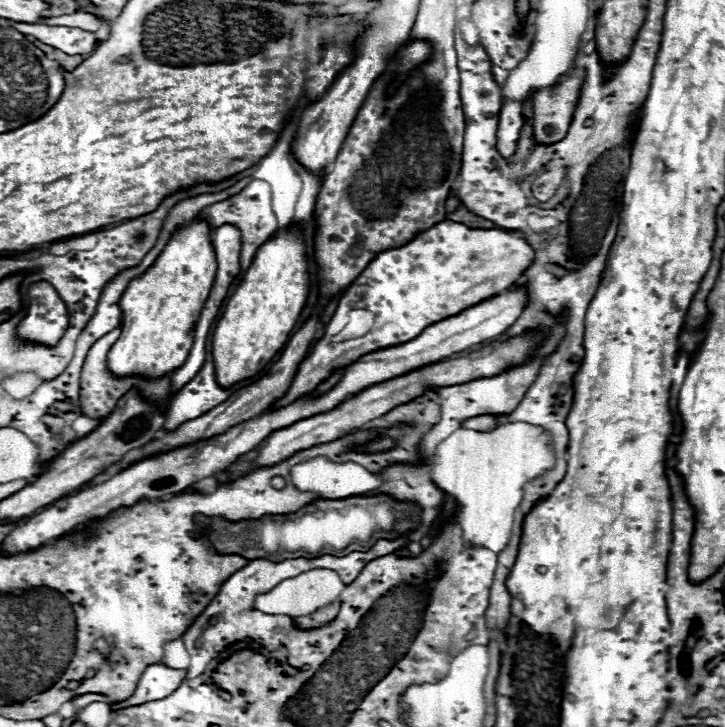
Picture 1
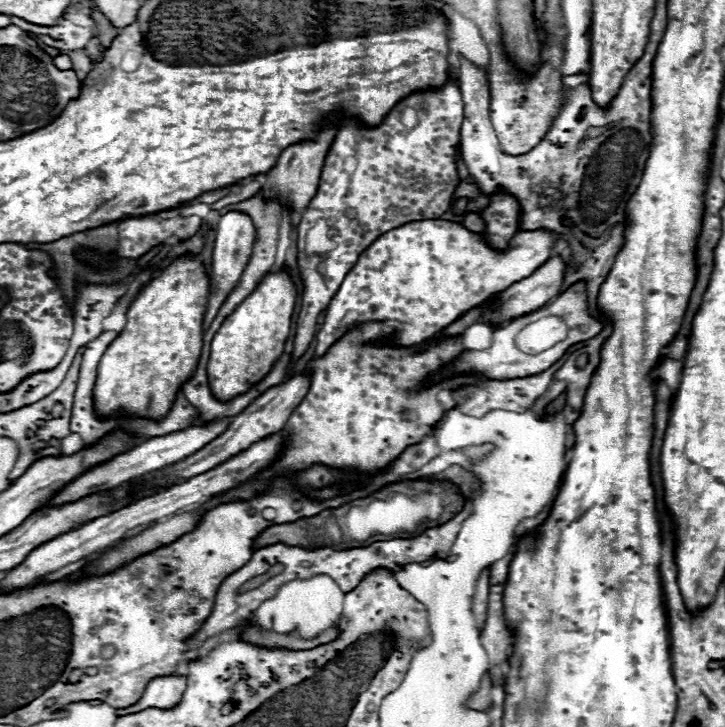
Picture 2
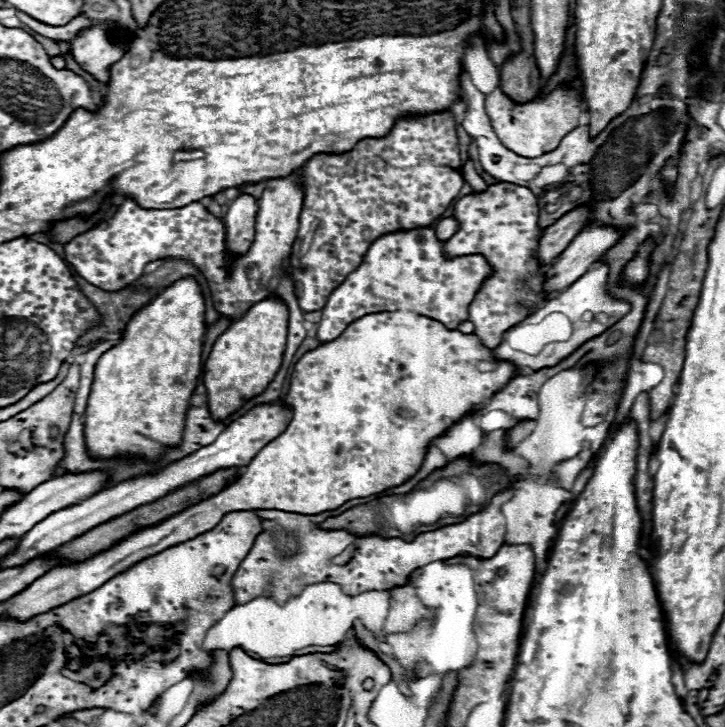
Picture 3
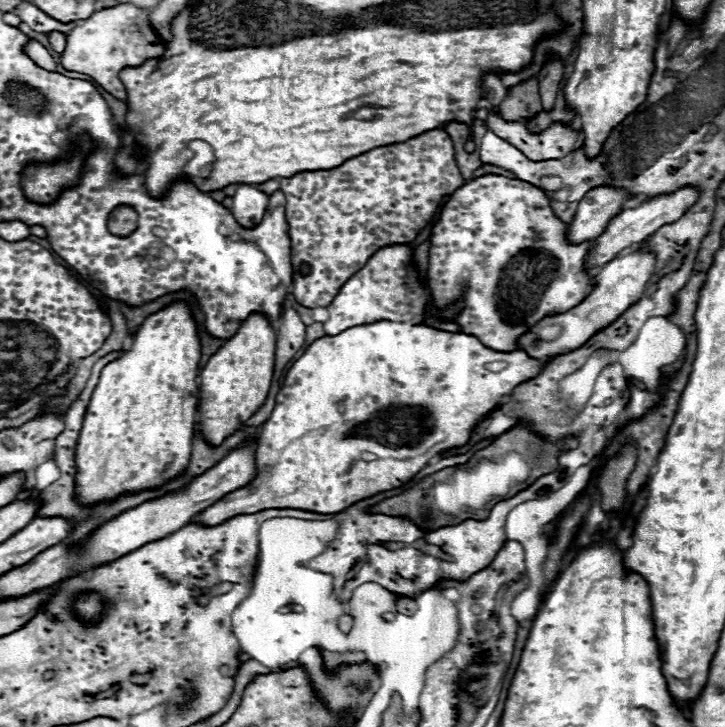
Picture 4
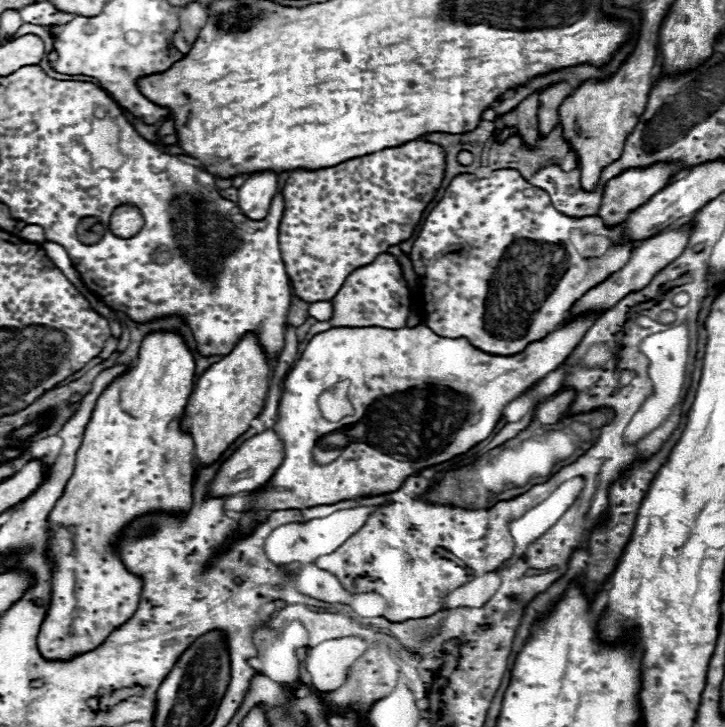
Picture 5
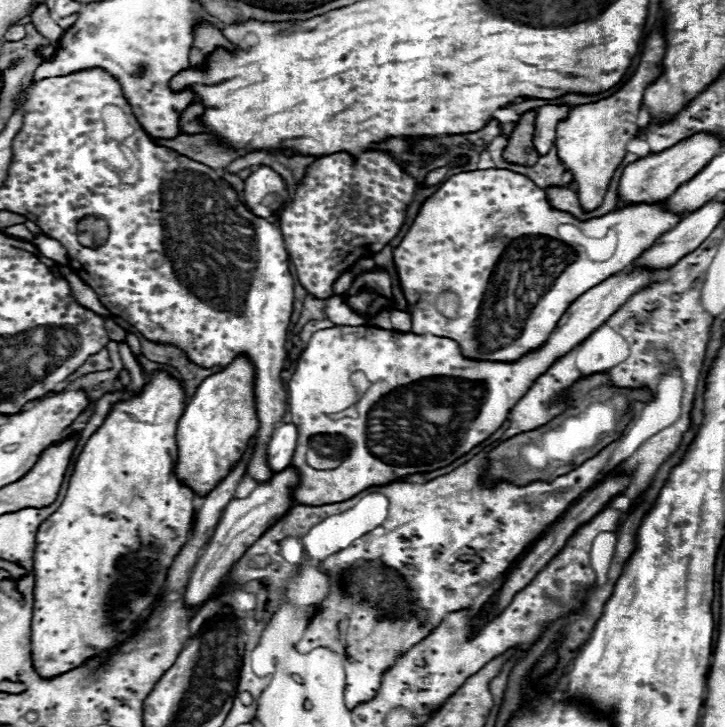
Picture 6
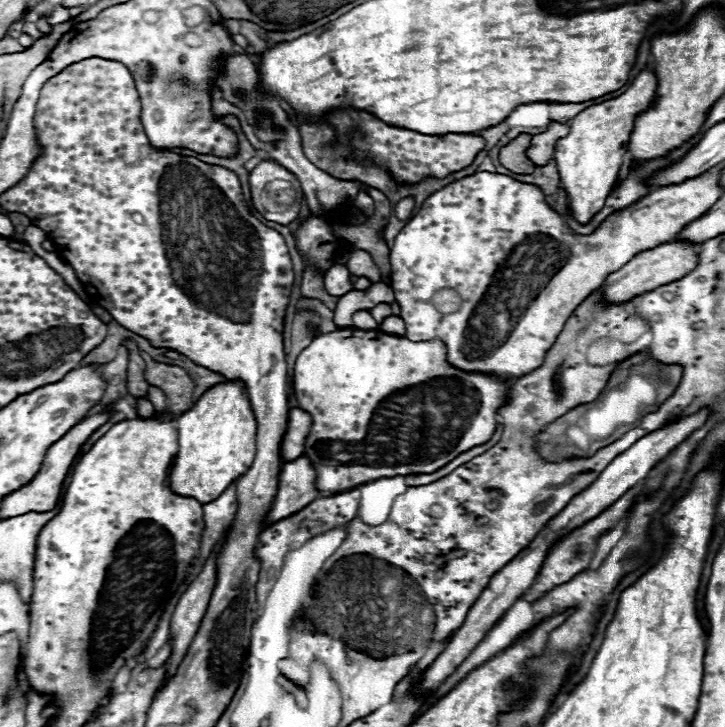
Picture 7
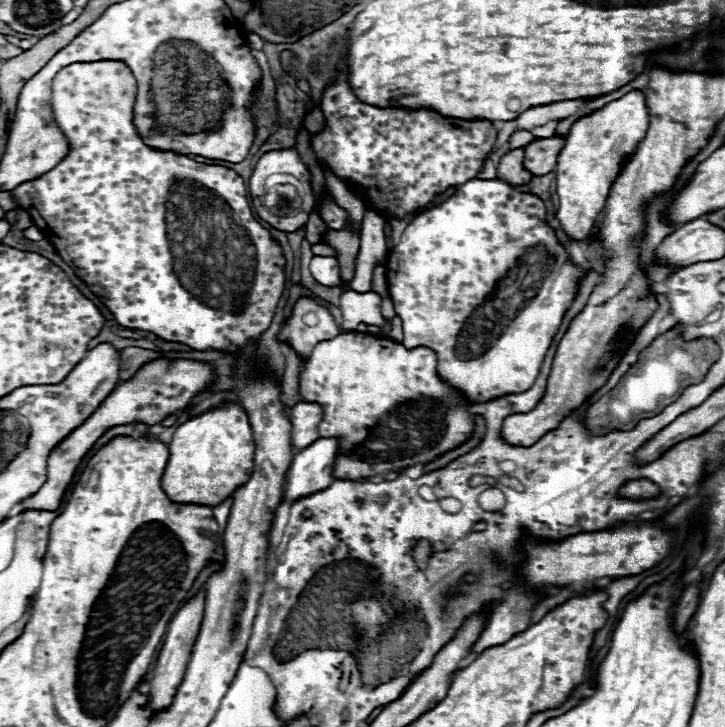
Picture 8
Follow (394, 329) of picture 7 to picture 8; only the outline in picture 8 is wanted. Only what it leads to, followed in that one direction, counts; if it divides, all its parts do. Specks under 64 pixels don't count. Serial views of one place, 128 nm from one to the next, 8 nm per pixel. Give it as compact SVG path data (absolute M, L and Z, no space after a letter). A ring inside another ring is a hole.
M354 290L345 291L340 298L342 310L342 330L356 330L360 322L378 326L384 334L392 330L390 320L380 314L381 297L375 292L358 293Z

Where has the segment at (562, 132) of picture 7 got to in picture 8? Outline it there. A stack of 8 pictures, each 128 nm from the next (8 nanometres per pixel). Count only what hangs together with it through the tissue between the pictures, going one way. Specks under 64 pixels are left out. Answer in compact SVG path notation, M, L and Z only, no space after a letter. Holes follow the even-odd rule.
M562 136L538 138L526 146L524 166L528 166L528 170L532 170L534 176L544 176L544 174L554 170L556 158L558 158L562 148L564 148Z

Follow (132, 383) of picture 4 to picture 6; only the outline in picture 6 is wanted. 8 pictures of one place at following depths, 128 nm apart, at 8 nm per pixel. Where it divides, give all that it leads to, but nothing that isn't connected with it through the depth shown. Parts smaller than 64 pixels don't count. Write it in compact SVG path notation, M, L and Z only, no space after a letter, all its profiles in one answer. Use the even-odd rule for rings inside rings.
M156 370L152 372L150 380L144 384L142 392L136 394L132 400L120 400L112 406L112 410L108 412L108 416L104 418L102 426L88 438L88 442L84 444L76 466L74 466L74 474L70 478L68 484L68 492L62 500L62 504L58 506L58 510L48 516L36 534L36 548L34 548L34 574L36 574L36 586L34 586L34 614L32 614L32 662L36 672L42 678L52 678L56 674L68 672L76 666L82 666L88 658L102 654L104 650L108 650L108 646L112 646L112 642L116 642L118 634L124 634L128 630L132 630L132 626L136 624L136 620L142 618L142 608L146 610L152 598L158 594L160 586L164 584L164 572L168 570L168 566L172 564L172 558L180 552L180 548L184 546L184 542L188 540L188 530L192 528L192 518L194 518L194 490L188 488L186 484L182 484L176 478L176 424L184 412L186 406L186 392L180 380L172 378L166 370Z

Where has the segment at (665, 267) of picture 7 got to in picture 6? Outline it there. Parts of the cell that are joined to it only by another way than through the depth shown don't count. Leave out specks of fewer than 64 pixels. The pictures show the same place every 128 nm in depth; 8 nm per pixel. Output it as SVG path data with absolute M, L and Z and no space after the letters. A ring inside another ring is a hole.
M636 270L632 274L618 272L616 276L610 276L600 286L594 286L592 290L584 292L576 302L572 302L572 306L560 318L548 340L538 350L524 354L516 362L472 360L462 356L460 346L454 340L432 334L398 332L374 326L332 326L314 332L306 350L300 354L296 370L288 382L288 414L290 422L298 428L298 444L290 462L290 466L296 468L300 474L300 484L294 490L296 502L304 506L342 502L370 486L386 486L408 474L432 472L436 468L448 466L450 462L484 442L488 436L492 436L508 418L512 406L528 392L528 386L532 386L532 382L540 374L544 374L560 356L570 352L576 344L586 340L594 330L598 330L636 290L648 286L654 280L656 274L648 274L646 270ZM354 372L362 372L370 382L366 392L360 392L352 384L350 376ZM348 406L358 408L358 418L342 418L334 422L326 414L342 412ZM316 434L340 434L344 440L350 440L350 454L342 460L338 468L314 470L306 464L306 450L310 446L310 438Z

